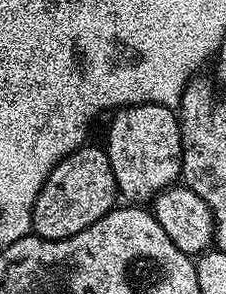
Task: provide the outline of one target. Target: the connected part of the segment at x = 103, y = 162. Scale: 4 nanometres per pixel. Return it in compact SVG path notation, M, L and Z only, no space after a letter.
M82 145L72 151L47 177L33 210L32 234L41 239L66 239L75 233L83 233L99 217L113 210L119 203L115 173L111 173L111 161L104 146Z

